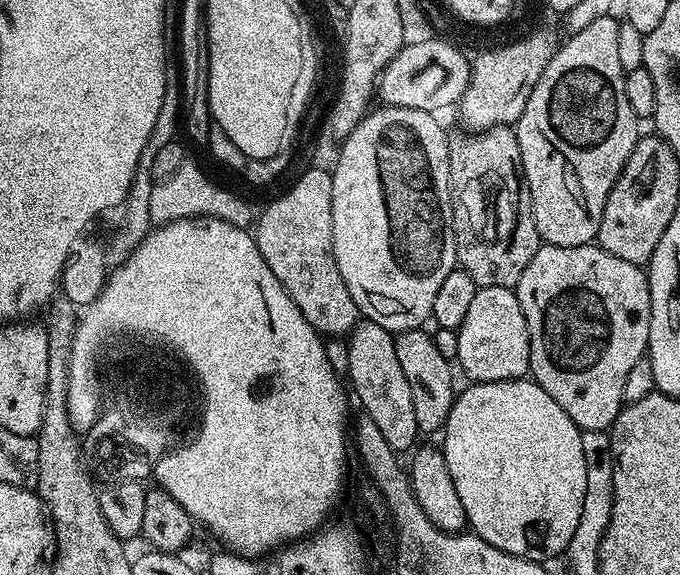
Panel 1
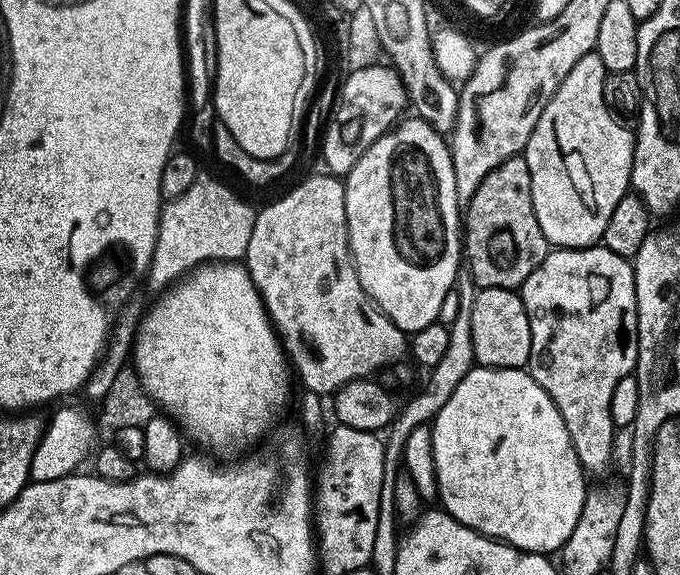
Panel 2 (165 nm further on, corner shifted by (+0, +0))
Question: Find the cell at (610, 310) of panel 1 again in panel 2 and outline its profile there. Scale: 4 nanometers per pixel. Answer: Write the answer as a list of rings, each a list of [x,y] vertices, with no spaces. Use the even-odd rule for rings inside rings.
[[[593,246],[590,248],[558,248],[549,251],[545,260],[526,278],[518,289],[522,302],[526,306],[526,314],[530,318],[530,358],[526,365],[527,371],[531,372],[534,382],[550,394],[554,406],[562,414],[562,422],[566,422],[566,430],[570,434],[570,442],[578,454],[580,464],[585,473],[604,472],[612,464],[612,443],[616,440],[618,429],[610,418],[610,398],[614,394],[614,386],[622,382],[622,378],[633,375],[636,370],[638,358],[638,306],[636,305],[636,287],[634,286],[634,270],[627,259],[614,254],[609,248]]]

